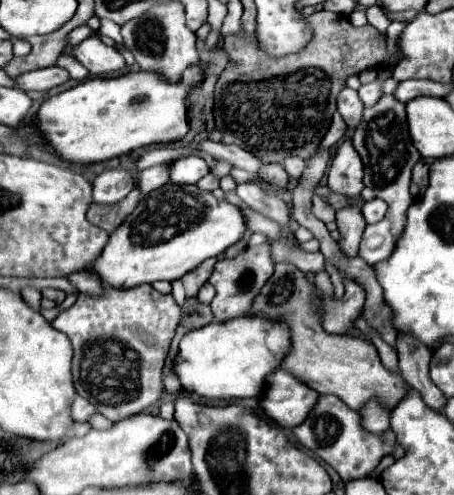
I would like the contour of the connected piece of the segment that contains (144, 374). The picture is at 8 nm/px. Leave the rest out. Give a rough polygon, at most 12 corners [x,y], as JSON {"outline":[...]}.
{"outline":[[151,285],[79,295],[51,325],[109,421],[163,395],[181,307]]}

